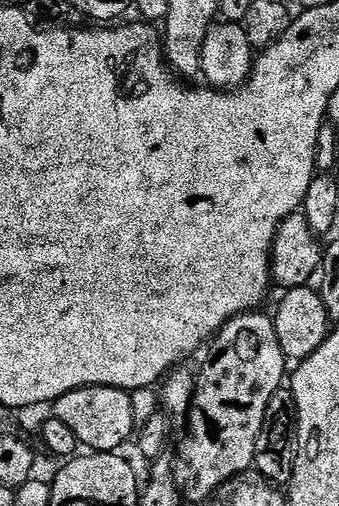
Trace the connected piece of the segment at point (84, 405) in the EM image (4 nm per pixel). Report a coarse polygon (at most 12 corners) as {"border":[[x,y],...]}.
{"border":[[93,385],[52,413],[79,446],[112,453],[136,433],[134,399]]}

